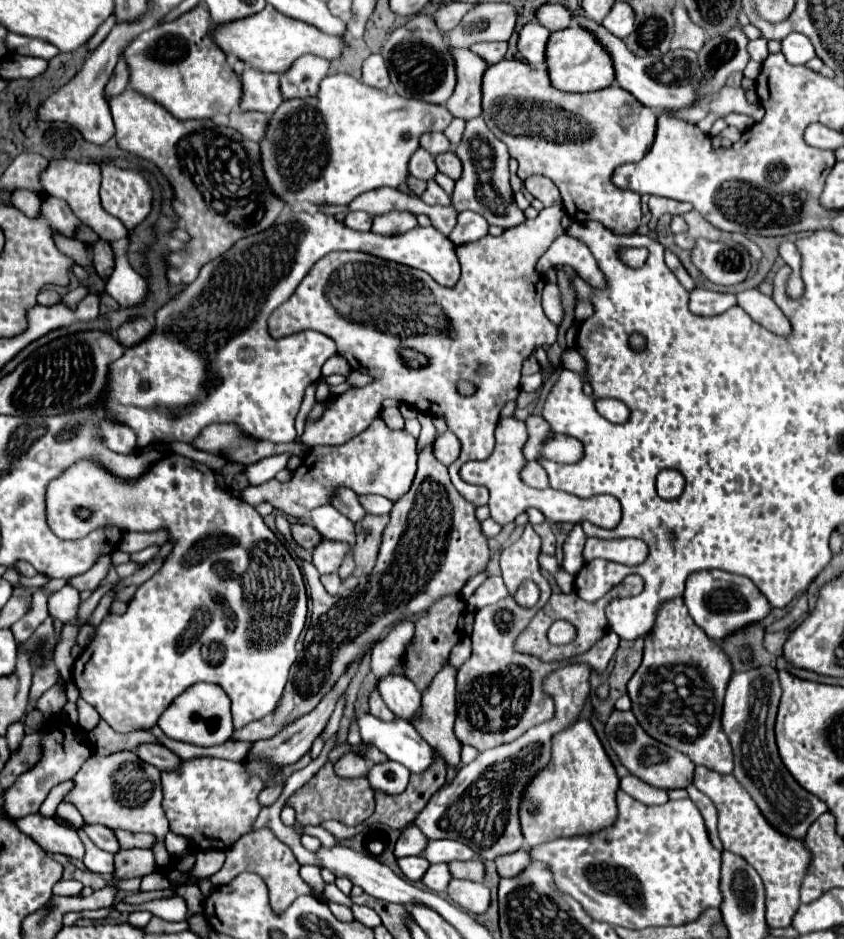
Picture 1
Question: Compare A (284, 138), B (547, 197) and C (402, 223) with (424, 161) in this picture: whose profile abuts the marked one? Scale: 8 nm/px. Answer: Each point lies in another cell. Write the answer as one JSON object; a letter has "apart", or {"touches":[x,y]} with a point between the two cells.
{"A":{"touches":[409,161]},"B":"apart","C":"apart"}

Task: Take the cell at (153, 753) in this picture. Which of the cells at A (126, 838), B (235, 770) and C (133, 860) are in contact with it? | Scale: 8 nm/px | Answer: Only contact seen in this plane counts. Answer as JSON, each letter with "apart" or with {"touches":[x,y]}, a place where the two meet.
{"A":"apart","B":{"touches":[173,769]},"C":"apart"}

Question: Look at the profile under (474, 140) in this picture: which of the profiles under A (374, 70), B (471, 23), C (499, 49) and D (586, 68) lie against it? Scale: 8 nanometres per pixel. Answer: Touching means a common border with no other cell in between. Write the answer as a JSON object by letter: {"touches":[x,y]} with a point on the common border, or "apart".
{"A":"apart","B":"apart","C":"apart","D":"apart"}

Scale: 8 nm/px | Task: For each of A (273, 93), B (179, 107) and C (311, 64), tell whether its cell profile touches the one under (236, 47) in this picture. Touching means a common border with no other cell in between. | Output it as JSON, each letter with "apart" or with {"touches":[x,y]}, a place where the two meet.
{"A":{"touches":[264,70]},"B":{"touches":[217,43]},"C":{"touches":[306,54]}}

